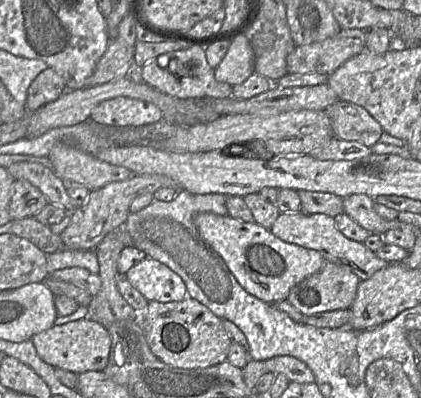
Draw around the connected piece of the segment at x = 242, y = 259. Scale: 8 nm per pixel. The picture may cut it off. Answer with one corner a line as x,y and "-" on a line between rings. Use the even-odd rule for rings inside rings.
204,212
195,216
194,223
201,237
221,256
240,286
265,303
286,300
295,285
319,271
325,263
319,252
286,243
256,222

